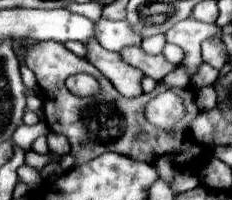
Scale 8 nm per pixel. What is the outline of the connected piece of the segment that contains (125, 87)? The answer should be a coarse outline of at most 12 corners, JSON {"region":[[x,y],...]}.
{"region":[[96,40],[86,48],[92,62],[128,98],[142,94],[142,70]]}

